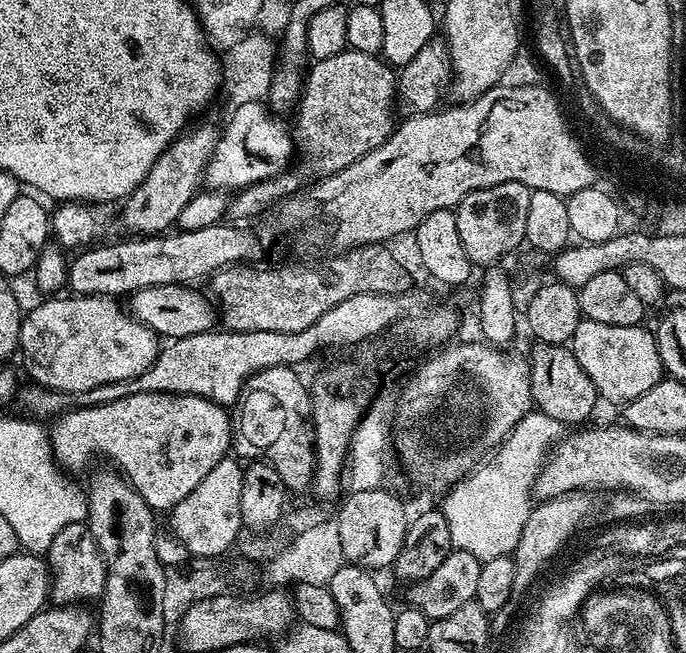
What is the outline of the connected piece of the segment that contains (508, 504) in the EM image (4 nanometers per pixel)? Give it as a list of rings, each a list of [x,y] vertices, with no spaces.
[[[539,410],[528,412],[512,430],[508,437],[501,442],[479,466],[472,469],[464,479],[452,485],[443,493],[442,511],[446,522],[450,526],[450,538],[453,549],[474,554],[481,562],[490,558],[502,558],[512,556],[515,547],[518,546],[518,538],[521,537],[527,516],[534,507],[534,489],[540,469],[544,461],[548,459],[550,450],[555,448],[566,435],[565,425],[559,424],[554,418]]]

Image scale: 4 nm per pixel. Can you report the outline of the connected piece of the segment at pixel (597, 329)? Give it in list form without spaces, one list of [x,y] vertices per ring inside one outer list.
[[[581,319],[578,330],[574,330],[570,341],[574,358],[578,358],[578,366],[586,370],[590,382],[594,382],[597,393],[617,406],[623,406],[629,400],[638,398],[638,394],[646,394],[650,386],[654,386],[665,375],[664,367],[658,354],[656,337],[644,326],[606,326],[606,322],[594,322]]]

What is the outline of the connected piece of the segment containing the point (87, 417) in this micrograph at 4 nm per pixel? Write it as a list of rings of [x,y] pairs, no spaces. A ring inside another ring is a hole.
[[[166,392],[138,393],[118,401],[94,405],[92,408],[73,408],[58,415],[50,424],[52,452],[61,468],[84,468],[95,452],[109,456],[111,463],[142,494],[142,498],[153,510],[171,510],[220,460],[229,455],[232,448],[233,421],[227,407],[218,405],[204,397],[176,395]]]

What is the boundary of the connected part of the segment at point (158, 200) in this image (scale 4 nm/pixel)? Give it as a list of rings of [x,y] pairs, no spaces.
[[[200,124],[197,128],[189,127],[173,140],[172,144],[154,162],[150,174],[123,201],[120,216],[129,228],[129,233],[137,237],[152,237],[164,234],[177,223],[182,208],[191,201],[201,187],[204,171],[210,162],[210,154],[214,154],[214,146],[218,139],[217,129],[208,124]]]

